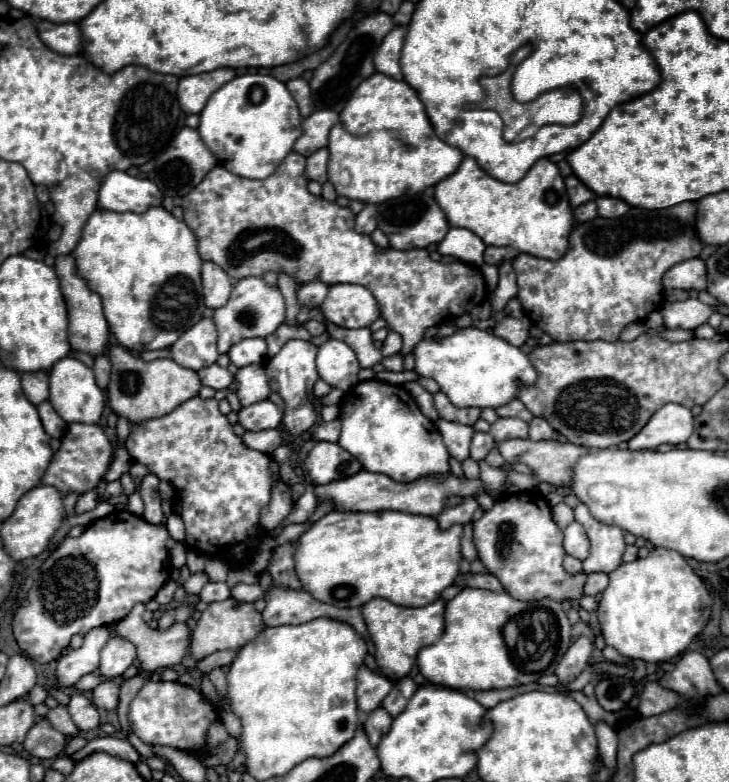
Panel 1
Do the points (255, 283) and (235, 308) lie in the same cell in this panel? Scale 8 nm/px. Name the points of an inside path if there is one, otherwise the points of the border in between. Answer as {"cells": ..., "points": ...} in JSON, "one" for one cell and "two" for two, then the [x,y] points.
{"cells":"one","points":[[254,296]]}

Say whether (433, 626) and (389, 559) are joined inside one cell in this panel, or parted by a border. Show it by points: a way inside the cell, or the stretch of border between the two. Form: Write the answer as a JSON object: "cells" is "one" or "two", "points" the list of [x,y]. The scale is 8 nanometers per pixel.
{"cells":"two","points":[[360,608],[373,600],[373,598],[385,598],[385,600],[389,600],[393,604],[406,607],[423,607],[440,599]]}

